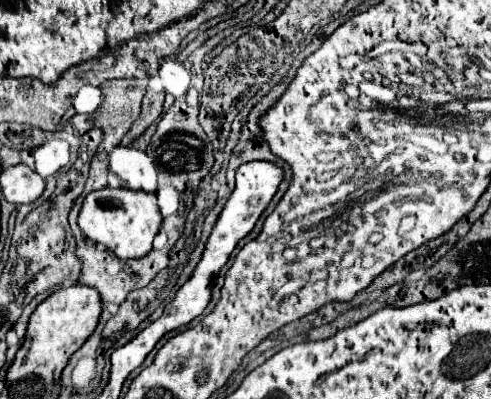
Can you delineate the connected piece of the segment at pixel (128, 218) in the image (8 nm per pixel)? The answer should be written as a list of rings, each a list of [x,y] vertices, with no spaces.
[[[110,187],[92,191],[86,195],[78,215],[78,227],[84,233],[84,237],[92,239],[94,243],[102,243],[118,259],[144,257],[152,249],[152,241],[160,231],[160,225],[162,215],[156,203],[156,195],[146,191],[126,191]]]

